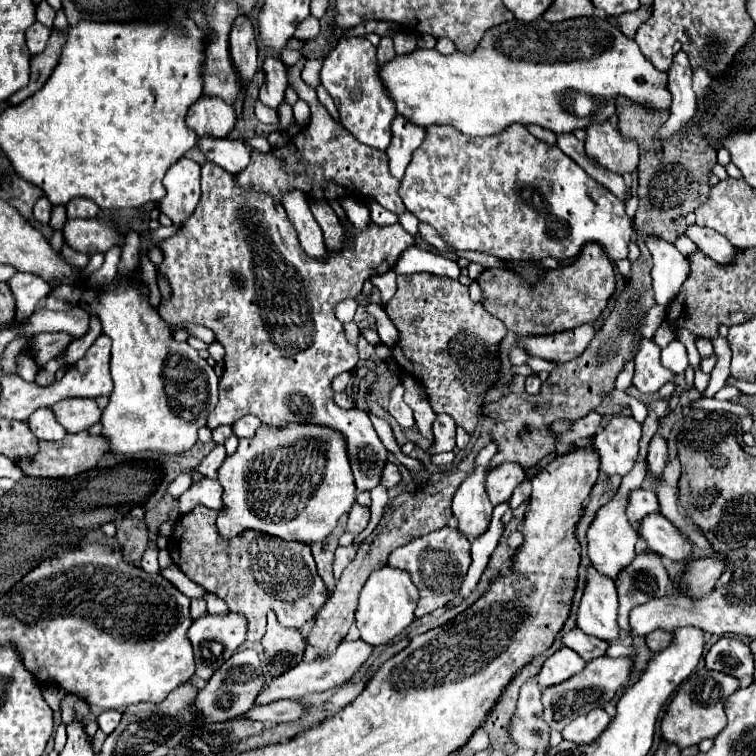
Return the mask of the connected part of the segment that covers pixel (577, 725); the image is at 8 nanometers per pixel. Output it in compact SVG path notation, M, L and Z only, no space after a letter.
M596 708L588 714L574 718L562 730L562 736L564 740L576 742L576 744L592 744L608 728L608 724L610 724L610 716L602 708Z

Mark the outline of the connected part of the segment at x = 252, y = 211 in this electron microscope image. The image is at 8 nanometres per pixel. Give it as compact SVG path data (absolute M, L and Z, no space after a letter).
M206 162L202 166L200 204L180 226L178 234L164 238L158 244L162 252L158 274L170 284L170 300L162 300L158 312L172 326L182 322L208 326L226 350L224 374L218 386L218 404L208 414L208 428L232 424L246 414L254 414L270 426L286 426L290 422L326 424L334 430L342 430L346 436L358 492L378 486L388 450L380 442L366 412L342 410L332 402L334 392L330 390L330 382L340 372L352 372L358 362L358 350L344 338L344 328L334 316L334 306L340 300L356 298L362 292L362 284L378 274L378 266L380 274L388 272L410 246L414 246L414 238L410 238L402 226L370 224L366 232L356 232L354 246L346 242L344 250L328 252L326 262L312 260L304 254L296 230L280 204L276 204L268 194L242 196L234 186L232 174Z

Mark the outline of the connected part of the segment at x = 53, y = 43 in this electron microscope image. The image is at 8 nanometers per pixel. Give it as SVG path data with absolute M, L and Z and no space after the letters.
M52 30L52 36L50 36L50 42L48 42L46 50L40 52L40 54L36 54L36 56L32 56L32 60L30 60L32 72L30 72L30 82L28 82L28 86L24 86L22 90L18 90L16 94L12 94L12 96L8 98L8 104L14 106L14 104L24 102L28 96L32 96L32 94L48 80L48 76L52 74L52 70L54 70L56 64L58 64L60 50L62 50L64 42L66 42L66 32L56 32L56 30Z

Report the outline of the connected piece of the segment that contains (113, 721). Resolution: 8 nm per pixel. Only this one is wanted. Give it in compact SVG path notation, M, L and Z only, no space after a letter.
M106 710L106 712L102 712L100 716L98 716L98 724L100 724L100 730L104 732L104 734L110 734L110 732L114 732L114 728L118 726L118 722L120 722L120 712L118 710Z

